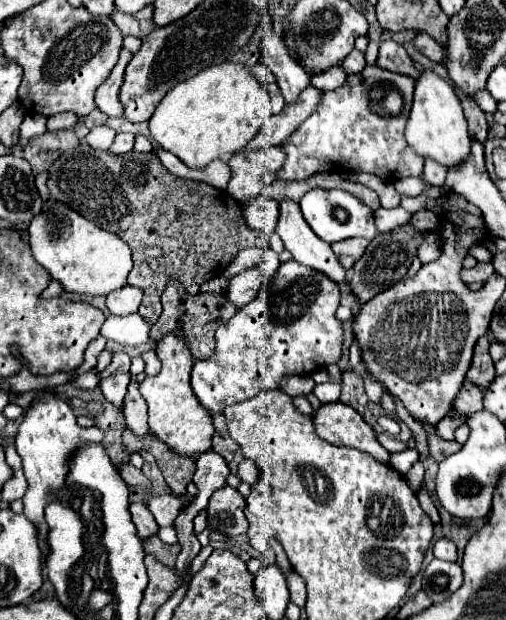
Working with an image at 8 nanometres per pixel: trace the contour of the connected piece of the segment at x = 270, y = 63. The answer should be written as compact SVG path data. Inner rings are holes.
M261 27L259 33L261 33L261 61L275 73L277 85L285 101L287 103L297 101L299 93L309 85L309 75L297 61L289 57L283 41L279 39L279 33L267 27L265 31Z

